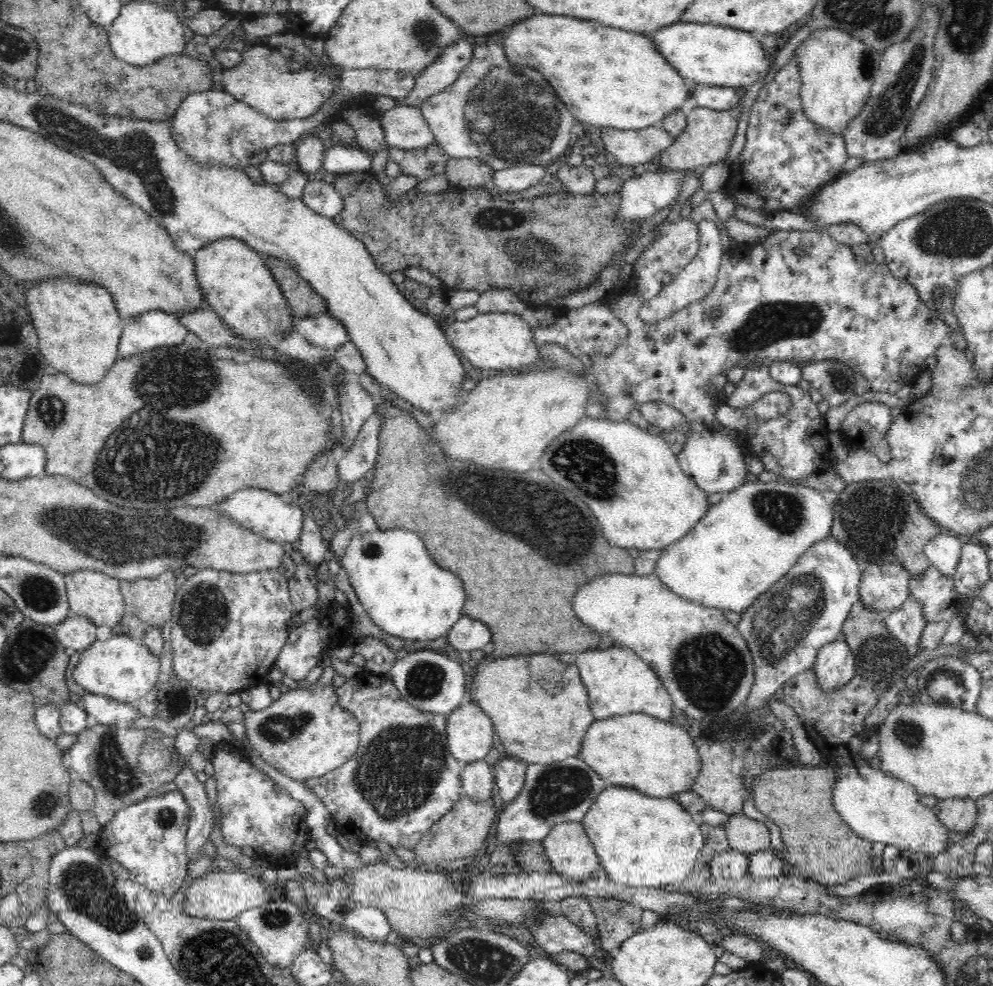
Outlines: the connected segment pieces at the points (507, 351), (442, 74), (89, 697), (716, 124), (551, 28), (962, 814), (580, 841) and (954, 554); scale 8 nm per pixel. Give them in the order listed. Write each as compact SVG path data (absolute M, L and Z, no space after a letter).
M489 312L480 313L468 321L455 320L446 330L445 337L453 346L455 352L469 360L476 368L492 368L492 370L504 370L504 373L510 369L522 369L534 367L534 364L540 360L540 346L534 342L534 328L532 328L520 315L511 312Z
M462 40L448 48L424 72L415 79L415 84L410 95L399 101L401 104L414 107L422 106L428 98L440 94L452 86L462 74L465 66L472 60L470 44Z
M84 693L80 700L80 706L86 714L92 714L98 725L116 724L120 720L135 720L140 716L140 712L132 707L132 704L118 702L104 695L94 693Z
M696 107L686 116L684 130L673 138L668 148L657 154L651 166L661 170L680 171L703 169L709 164L714 164L728 154L736 134L736 126L738 121L734 119L731 111Z
M550 14L528 17L502 31L504 36L499 44L504 49L504 57L513 65L538 70L556 90L560 100L568 106L576 122L618 130L640 130L647 126L662 129L664 116L680 109L691 96L692 88L684 85L684 79L656 51L648 34L611 28L596 21L584 22L578 18L562 18Z
M947 798L935 801L933 811L946 831L970 834L977 819L977 806L969 798Z
M561 822L548 833L543 847L554 871L588 880L600 866L599 856L581 822Z
M942 531L925 546L928 562L943 576L950 578L956 574L964 539L953 533Z

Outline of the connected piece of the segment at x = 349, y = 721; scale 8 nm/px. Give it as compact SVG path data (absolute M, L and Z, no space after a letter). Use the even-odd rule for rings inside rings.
M330 680L327 686L316 685L281 693L268 708L245 713L243 724L247 752L258 753L258 757L272 769L305 785L311 778L324 776L344 766L355 755L361 739L357 718L336 703L336 687Z

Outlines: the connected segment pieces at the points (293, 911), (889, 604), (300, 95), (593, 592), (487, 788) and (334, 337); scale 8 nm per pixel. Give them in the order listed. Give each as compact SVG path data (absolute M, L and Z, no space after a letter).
M284 897L273 898L262 906L244 910L238 914L237 926L254 941L262 957L273 967L278 969L290 968L293 961L305 950L304 944L308 940L308 922L304 911L288 902Z
M868 564L863 568L859 587L859 600L868 610L883 615L899 609L910 600L909 572L900 564Z
M254 44L248 47L242 55L242 62L231 69L224 69L221 80L223 90L236 98L239 102L244 102L252 109L262 113L265 117L279 121L297 118L308 118L308 115L314 114L318 107L322 107L331 98L334 90L338 90L338 82L333 74L315 72L314 70L304 70L304 72L295 72L286 62L286 58L269 44Z
M606 574L606 576L602 576L602 578L598 578L598 580L586 584L586 586L580 590L580 594L576 594L576 598L574 598L574 612L576 612L576 616L578 616L584 624L592 626L596 632L600 632L601 636L602 634L608 634L610 638L614 638L618 646L632 649L644 662L648 662L648 664L656 670L656 676L662 681L662 685L664 685L664 688L668 691L670 699L672 699L672 704L676 706L676 708L683 710L690 721L723 721L724 718L731 717L732 714L736 712L736 709L743 706L748 698L749 692L752 690L755 680L754 661L750 649L748 648L744 637L742 637L742 633L736 628L736 625L728 621L726 617L724 617L724 614L720 612L720 609L702 606L696 602L690 602L683 596L672 592L672 590L664 585L664 582L661 582L660 578L655 574L646 577L624 574Z
M481 760L464 765L461 781L463 794L470 798L470 801L482 804L492 799L495 779L486 761Z
M330 313L317 317L295 320L297 330L313 347L335 352L344 343L351 341L346 327Z

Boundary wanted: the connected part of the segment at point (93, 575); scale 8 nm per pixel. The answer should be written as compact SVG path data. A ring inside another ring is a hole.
M79 570L64 578L66 594L72 615L85 616L96 626L116 626L125 615L125 598L121 592L120 581L108 578L100 572Z

